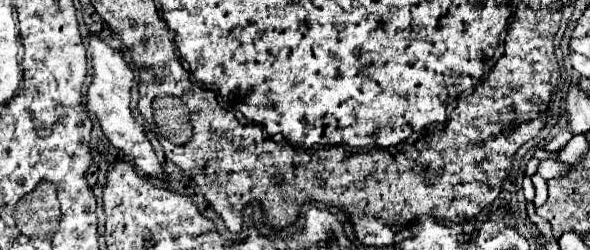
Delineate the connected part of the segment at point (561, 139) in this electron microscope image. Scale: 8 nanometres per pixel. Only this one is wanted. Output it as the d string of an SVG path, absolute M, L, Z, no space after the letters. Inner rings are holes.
M561 132L561 134L557 134L555 138L551 138L551 140L549 140L549 142L543 146L543 150L547 150L547 152L555 152L555 150L563 148L563 144L565 144L567 140L571 140L571 134Z

